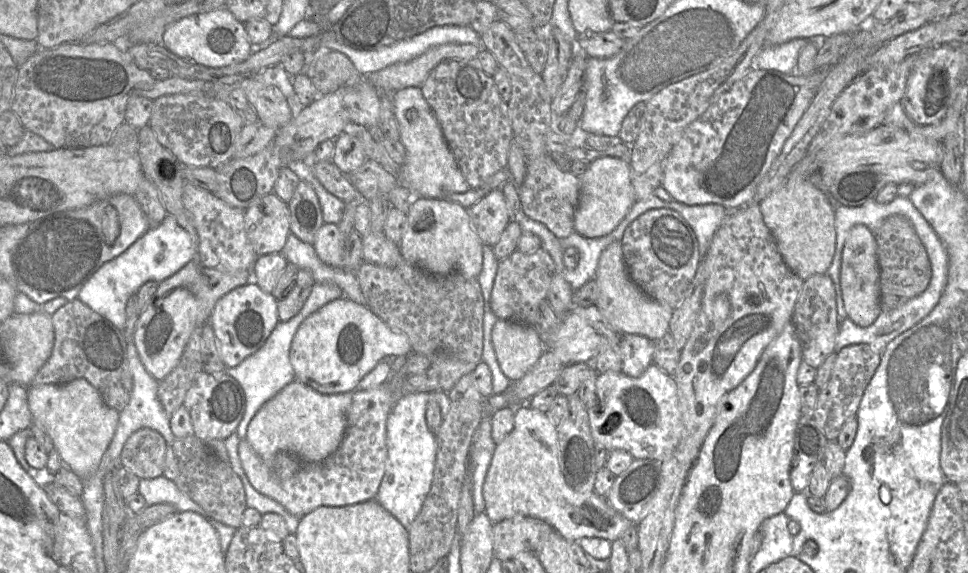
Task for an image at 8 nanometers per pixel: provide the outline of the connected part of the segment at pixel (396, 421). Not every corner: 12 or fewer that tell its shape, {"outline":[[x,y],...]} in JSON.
{"outline":[[404,395],[386,424],[387,460],[375,500],[408,530],[434,475],[430,400]]}

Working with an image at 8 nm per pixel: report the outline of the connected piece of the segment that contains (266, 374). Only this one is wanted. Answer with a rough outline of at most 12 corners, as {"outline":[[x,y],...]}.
{"outline":[[315,283],[293,318],[224,372],[245,394],[235,431],[245,439],[260,408],[295,380],[289,353],[300,324],[341,297],[337,285]]}

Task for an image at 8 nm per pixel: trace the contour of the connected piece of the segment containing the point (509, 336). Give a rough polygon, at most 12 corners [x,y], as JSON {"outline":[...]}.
{"outline":[[496,321],[492,342],[511,382],[547,348],[533,326]]}

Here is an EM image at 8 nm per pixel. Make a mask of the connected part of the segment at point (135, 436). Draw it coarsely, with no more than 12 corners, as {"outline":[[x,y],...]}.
{"outline":[[141,428],[124,444],[120,464],[140,479],[163,474],[167,447]]}

